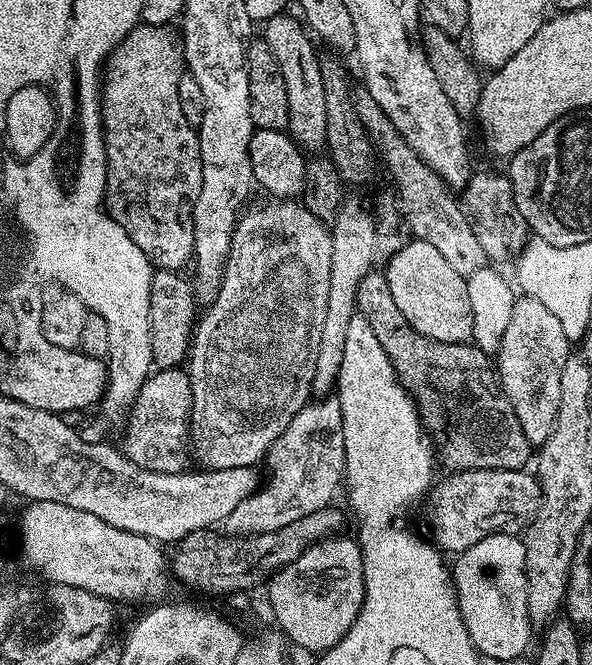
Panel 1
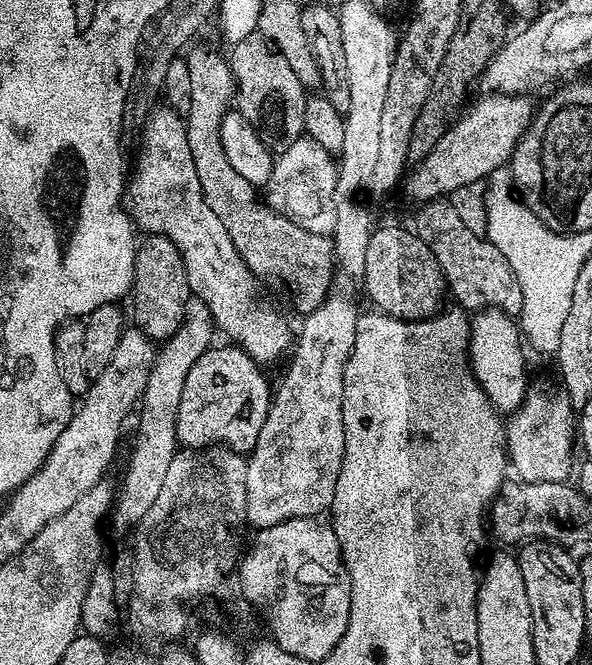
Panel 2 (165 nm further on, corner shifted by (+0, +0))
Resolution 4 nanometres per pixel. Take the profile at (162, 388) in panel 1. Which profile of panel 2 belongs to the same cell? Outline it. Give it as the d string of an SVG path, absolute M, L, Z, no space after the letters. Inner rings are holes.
M239 346L208 348L190 366L190 374L186 374L186 386L182 386L180 413L176 415L176 439L185 449L211 448L220 446L231 448L241 454L251 453L258 442L258 434L266 422L268 408L272 404L273 389L268 389L268 380L263 376L261 365L250 358L250 354Z

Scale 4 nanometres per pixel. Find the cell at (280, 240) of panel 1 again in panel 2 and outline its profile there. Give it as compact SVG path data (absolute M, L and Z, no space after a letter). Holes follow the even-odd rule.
M306 134L294 146L273 159L269 180L262 188L262 200L277 216L285 216L310 234L331 236L334 230L334 186L338 164L333 153Z

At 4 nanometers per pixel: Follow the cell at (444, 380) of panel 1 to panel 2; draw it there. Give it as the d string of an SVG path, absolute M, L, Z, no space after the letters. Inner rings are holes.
M194 47L186 52L190 70L190 114L186 123L190 154L194 158L194 170L198 170L198 182L202 182L206 206L218 214L222 226L226 226L226 234L230 234L230 242L234 242L248 269L261 281L277 280L288 288L292 304L300 314L312 312L330 292L328 283L334 277L332 237L310 234L285 216L277 216L262 202L258 188L230 166L222 146L220 127L236 95L232 67L214 49Z

